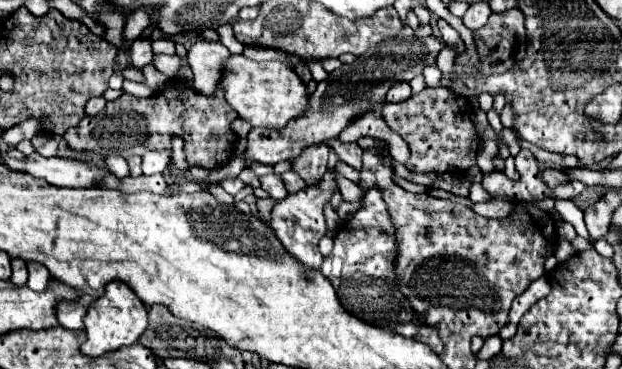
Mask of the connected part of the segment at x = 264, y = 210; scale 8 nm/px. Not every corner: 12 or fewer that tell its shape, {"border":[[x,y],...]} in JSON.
{"border":[[272,198],[257,199],[259,218],[267,225],[277,202]]}

